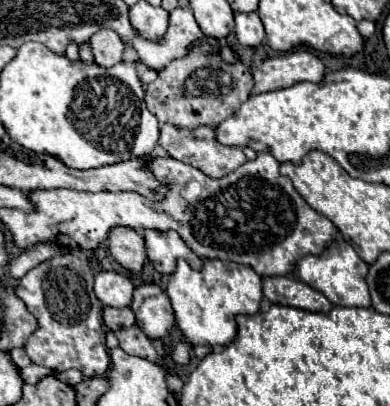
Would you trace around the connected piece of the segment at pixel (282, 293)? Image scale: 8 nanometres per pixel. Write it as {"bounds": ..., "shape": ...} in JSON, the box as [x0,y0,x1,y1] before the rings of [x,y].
{"bounds":[264,276,332,312],"shape":[[[292,276],[264,278],[264,298],[268,298],[272,304],[292,306],[308,312],[328,312],[332,308],[324,294]]]}

